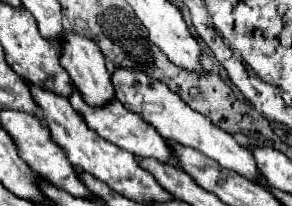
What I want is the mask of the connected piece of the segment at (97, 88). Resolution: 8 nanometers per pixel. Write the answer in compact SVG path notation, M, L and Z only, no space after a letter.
M66 32L62 38L60 64L88 104L106 104L106 100L114 98L110 72L106 70L104 56L94 40L76 32Z

